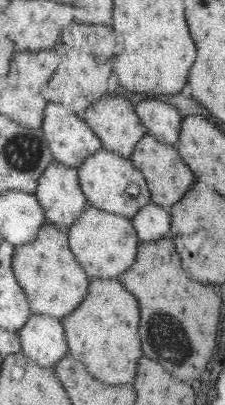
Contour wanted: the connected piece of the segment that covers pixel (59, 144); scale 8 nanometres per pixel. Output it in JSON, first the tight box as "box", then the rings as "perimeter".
{"box":[42,103,102,168],"perimeter":[[[49,103],[43,113],[42,133],[52,160],[77,168],[102,149],[99,137],[65,105]]]}

